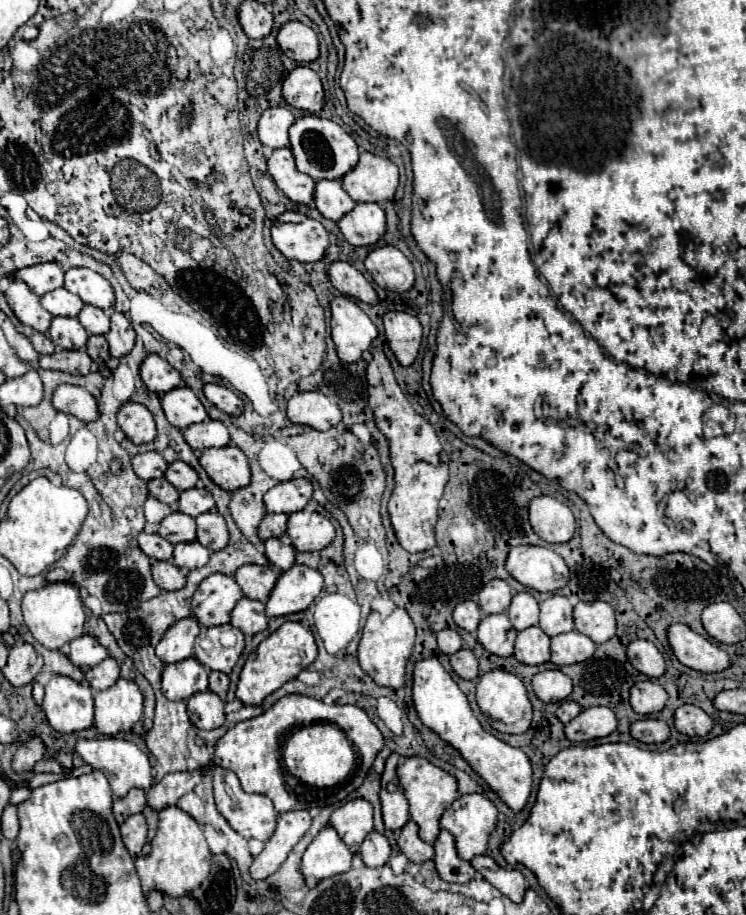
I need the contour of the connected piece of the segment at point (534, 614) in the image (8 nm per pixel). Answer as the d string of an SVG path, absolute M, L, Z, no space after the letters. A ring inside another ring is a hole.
M517 592L509 604L507 616L517 632L539 622L539 604L529 592Z

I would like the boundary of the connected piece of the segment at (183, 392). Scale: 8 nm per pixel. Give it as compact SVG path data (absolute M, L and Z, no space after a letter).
M179 386L179 388L165 392L161 396L161 408L169 424L173 424L179 430L185 430L187 426L195 422L203 422L207 418L203 404L187 386Z

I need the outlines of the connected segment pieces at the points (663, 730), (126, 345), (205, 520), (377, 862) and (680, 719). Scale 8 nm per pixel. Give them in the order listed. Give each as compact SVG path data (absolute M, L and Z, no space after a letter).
M645 718L645 720L637 720L631 724L629 728L631 736L639 742L645 742L645 744L661 744L669 738L671 730L665 722L661 720L653 720L653 718Z
M121 312L111 314L111 330L107 332L109 354L111 358L123 358L133 350L135 344L135 330L131 328L129 320Z
M209 510L197 516L195 522L197 522L197 542L199 544L205 544L205 548L209 548L211 552L223 550L227 546L229 534L227 534L225 518L217 510Z
M371 832L359 846L359 856L365 862L365 866L369 868L377 868L387 864L389 856L391 856L391 846L387 842L387 838L379 832Z
M683 704L675 710L675 728L687 736L705 736L711 730L711 718L695 704Z

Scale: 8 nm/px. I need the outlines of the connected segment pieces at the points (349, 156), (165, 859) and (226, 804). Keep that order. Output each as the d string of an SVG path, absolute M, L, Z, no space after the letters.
M301 116L289 128L291 152L297 164L297 170L311 176L313 180L339 180L351 172L359 160L355 140L335 122L319 116Z
M169 806L159 812L159 828L151 840L151 852L135 859L135 868L145 884L145 898L151 890L165 896L185 896L193 888L199 888L211 868L211 852L203 836L201 826L181 808Z
M215 766L213 770L213 792L215 792L215 806L221 812L221 816L229 822L229 826L241 834L243 838L257 838L257 840L269 840L271 834L275 832L277 824L277 812L273 808L273 802L267 796L261 794L247 794L243 792L237 776L221 766Z

